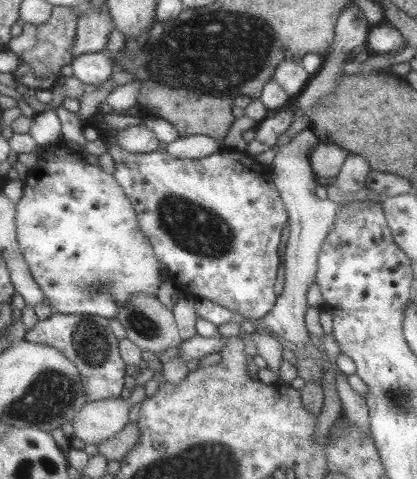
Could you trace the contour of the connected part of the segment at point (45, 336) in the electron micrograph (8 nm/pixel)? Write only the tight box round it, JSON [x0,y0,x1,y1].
[24,313,125,402]

